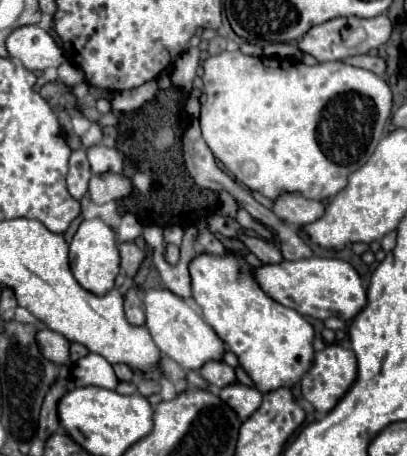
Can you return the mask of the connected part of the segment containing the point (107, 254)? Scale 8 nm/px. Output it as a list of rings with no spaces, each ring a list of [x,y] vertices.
[[[101,218],[83,220],[77,228],[71,246],[69,246],[69,262],[75,280],[89,292],[101,296],[115,286],[115,276],[119,272],[119,250],[117,250],[117,236],[115,230],[105,224]]]

